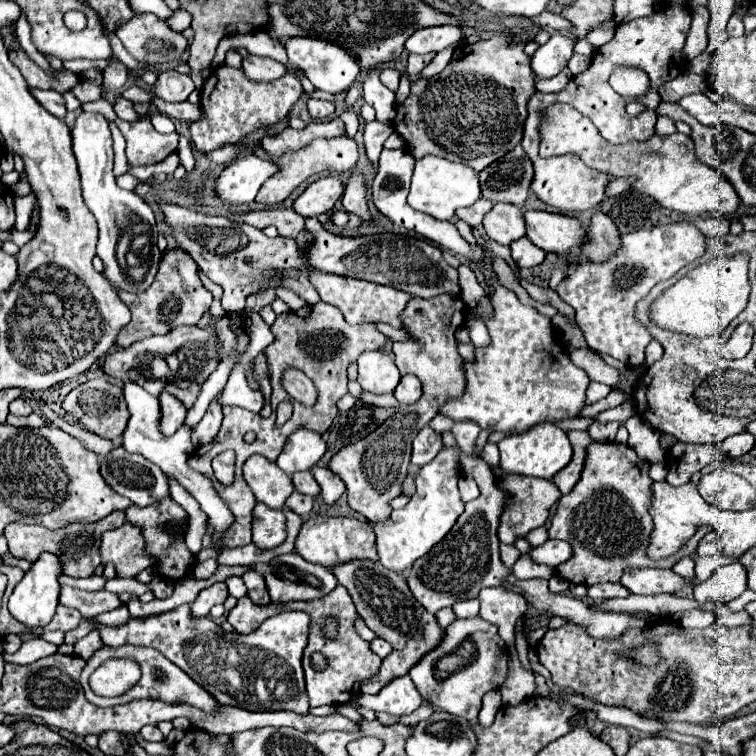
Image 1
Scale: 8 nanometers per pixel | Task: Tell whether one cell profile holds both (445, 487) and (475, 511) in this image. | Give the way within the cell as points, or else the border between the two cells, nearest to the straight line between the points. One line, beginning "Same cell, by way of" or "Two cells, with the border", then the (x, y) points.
Two cells, with the border (433, 547), (439, 544), (440, 540), (443, 540), (444, 536), (447, 536), (447, 533), (454, 527), (458, 518), (464, 513), (465, 503)

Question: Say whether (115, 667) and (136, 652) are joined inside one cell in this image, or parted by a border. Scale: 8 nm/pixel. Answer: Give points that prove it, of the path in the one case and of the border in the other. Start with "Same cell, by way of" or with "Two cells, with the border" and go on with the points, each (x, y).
Two cells, with the border (128, 692), (141, 680), (140, 665), (132, 657), (113, 657), (107, 659), (106, 661), (103, 661), (103, 664), (90, 676), (90, 679)

